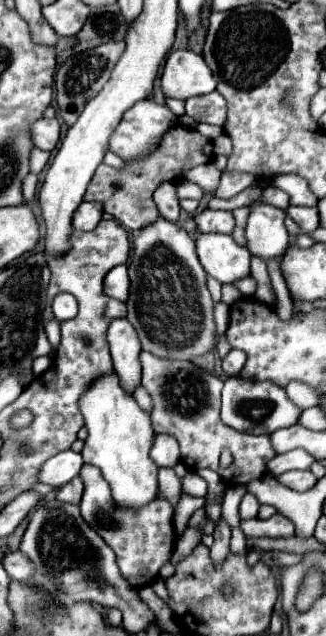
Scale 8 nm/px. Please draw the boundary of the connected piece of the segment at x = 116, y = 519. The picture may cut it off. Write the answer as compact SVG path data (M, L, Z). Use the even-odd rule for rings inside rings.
M86 463L82 465L80 477L84 481L84 495L80 501L80 511L82 511L84 521L114 549L120 573L134 589L150 585L158 577L160 567L164 563L168 563L172 557L174 507L166 499L158 497L158 499L154 499L154 503L148 503L146 507L140 507L138 511L132 513L114 503L108 483L102 481L98 485L86 485Z

